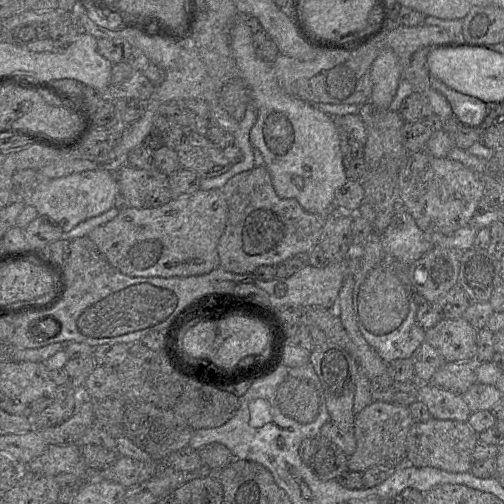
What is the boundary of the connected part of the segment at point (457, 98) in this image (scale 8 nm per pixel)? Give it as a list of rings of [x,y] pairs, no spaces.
[[[429,74],[429,84],[441,93],[451,106],[453,115],[461,124],[479,128],[487,115],[486,103],[478,98],[462,94]]]

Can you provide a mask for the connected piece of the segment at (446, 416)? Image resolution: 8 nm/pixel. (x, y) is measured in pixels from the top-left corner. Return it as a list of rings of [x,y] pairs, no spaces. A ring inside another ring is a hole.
[[[430,383],[419,384],[418,396],[435,419],[467,422],[472,413],[461,394]]]

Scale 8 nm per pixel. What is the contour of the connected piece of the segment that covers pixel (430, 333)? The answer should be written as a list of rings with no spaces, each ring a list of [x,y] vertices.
[[[464,317],[441,318],[435,326],[425,331],[425,342],[430,344],[445,362],[461,362],[476,359],[477,335],[478,330]]]

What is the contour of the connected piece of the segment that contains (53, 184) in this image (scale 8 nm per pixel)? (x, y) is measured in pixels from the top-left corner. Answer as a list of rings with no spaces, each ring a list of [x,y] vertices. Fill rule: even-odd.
[[[88,170],[38,182],[31,191],[30,204],[37,209],[40,217],[47,219],[51,224],[58,224],[65,237],[83,221],[111,209],[118,194],[119,186],[113,172]]]

